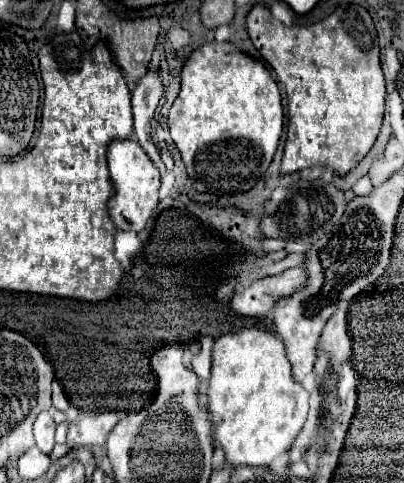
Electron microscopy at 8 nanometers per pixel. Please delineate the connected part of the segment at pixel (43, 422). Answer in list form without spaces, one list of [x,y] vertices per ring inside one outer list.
[[[41,412],[35,420],[35,442],[37,448],[45,454],[49,454],[55,446],[55,426],[57,424],[49,412]]]

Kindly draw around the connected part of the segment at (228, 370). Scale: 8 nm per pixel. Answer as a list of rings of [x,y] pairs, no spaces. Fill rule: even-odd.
[[[261,328],[229,332],[213,342],[213,364],[207,396],[209,414],[213,420],[213,438],[223,446],[225,458],[233,466],[263,466],[285,456],[291,450],[309,412],[309,392],[303,388],[303,384],[293,380],[285,344],[281,344],[281,338],[275,332]]]

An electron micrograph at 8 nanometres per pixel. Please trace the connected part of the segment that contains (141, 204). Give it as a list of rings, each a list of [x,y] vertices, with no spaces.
[[[127,138],[127,140],[111,140],[107,148],[107,162],[109,162],[109,174],[111,174],[111,184],[113,184],[113,196],[107,202],[107,212],[111,222],[119,230],[133,230],[141,232],[147,218],[155,210],[159,202],[159,170],[157,166],[149,160],[145,150],[137,144],[137,140]]]

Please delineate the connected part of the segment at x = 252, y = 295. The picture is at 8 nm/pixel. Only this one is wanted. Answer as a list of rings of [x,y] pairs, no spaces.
[[[289,268],[277,276],[263,278],[253,282],[251,286],[241,286],[235,290],[231,298],[231,310],[239,316],[265,316],[273,310],[273,304],[279,298],[291,296],[297,288],[305,284],[305,272],[297,268]]]

